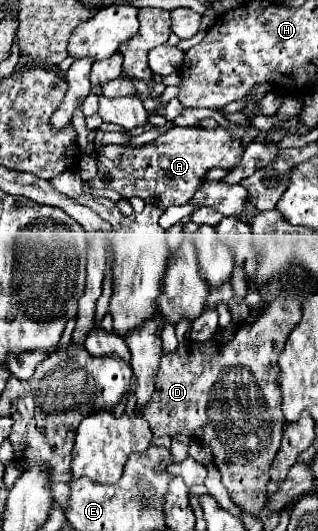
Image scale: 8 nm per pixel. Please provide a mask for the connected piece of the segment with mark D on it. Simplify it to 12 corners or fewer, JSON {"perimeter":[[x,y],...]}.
{"perimeter":[[277,297],[225,345],[161,357],[155,437],[199,437],[257,513],[283,435]]}

